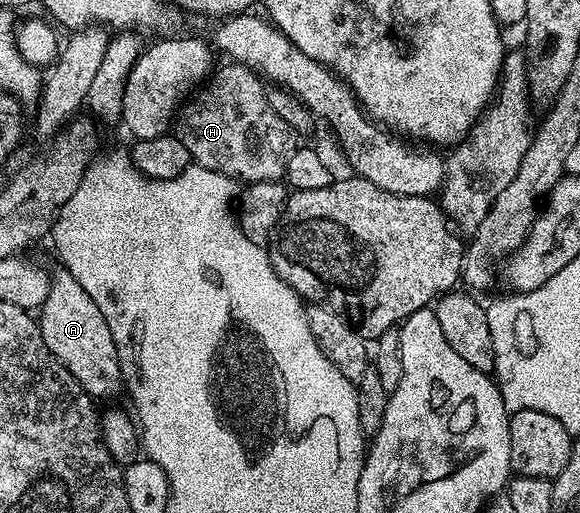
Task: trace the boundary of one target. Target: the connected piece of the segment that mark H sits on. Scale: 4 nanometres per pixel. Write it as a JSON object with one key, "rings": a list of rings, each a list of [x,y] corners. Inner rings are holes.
{"rings":[[[234,61],[224,64],[182,104],[174,134],[200,167],[220,171],[244,184],[282,180],[289,154],[289,147],[283,144],[284,123],[268,106],[264,84],[257,81],[254,71]]]}

